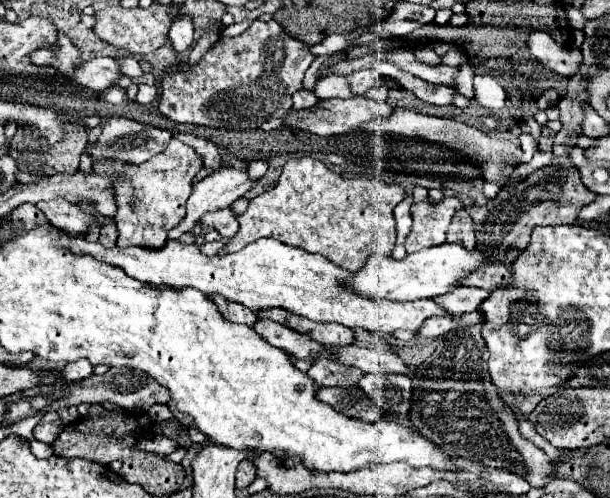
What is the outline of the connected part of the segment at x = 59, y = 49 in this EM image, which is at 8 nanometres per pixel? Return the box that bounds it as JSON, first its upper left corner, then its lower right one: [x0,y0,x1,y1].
[29,32,81,74]

